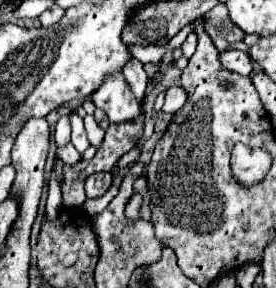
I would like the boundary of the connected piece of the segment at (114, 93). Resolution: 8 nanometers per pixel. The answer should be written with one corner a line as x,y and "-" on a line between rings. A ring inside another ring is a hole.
108,76
100,90
94,92
96,108
104,110
112,124
134,122
140,118
140,104
132,92
128,92
128,84
124,84
124,76

